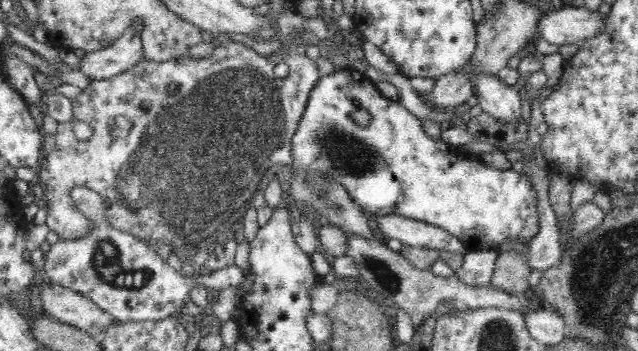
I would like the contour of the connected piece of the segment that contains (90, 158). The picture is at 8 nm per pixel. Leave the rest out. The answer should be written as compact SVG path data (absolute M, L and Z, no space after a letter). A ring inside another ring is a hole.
M289 28L287 31L297 37L290 40L288 48L283 46L270 56L262 56L242 44L234 44L236 52L232 56L226 54L226 58L222 58L222 66L220 60L212 58L180 56L166 62L144 59L108 78L91 79L82 93L73 99L73 120L88 123L92 136L86 141L79 141L74 134L73 120L59 122L55 150L48 156L42 156L35 186L36 191L43 192L47 198L46 223L49 229L56 232L59 239L66 240L80 238L94 227L94 222L78 210L70 196L76 186L86 186L102 196L108 224L144 239L156 248L162 241L174 251L187 255L194 251L194 246L206 246L208 249L225 242L230 225L244 220L249 204L242 204L256 192L258 186L254 186L254 182L260 182L260 174L272 166L262 178L262 183L278 183L277 171L280 168L277 164L291 166L294 162L292 138L299 132L308 98L319 80L318 65L308 57L307 46L297 46L305 32L290 32ZM279 63L290 67L285 77L274 75L274 68ZM170 84L179 86L172 95L168 94ZM111 126L122 131L120 136L114 138L110 134Z

